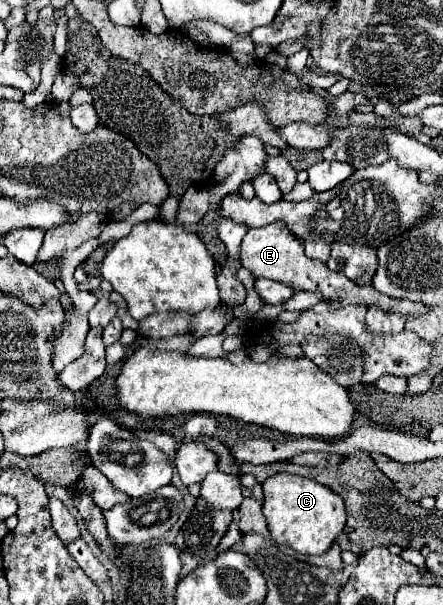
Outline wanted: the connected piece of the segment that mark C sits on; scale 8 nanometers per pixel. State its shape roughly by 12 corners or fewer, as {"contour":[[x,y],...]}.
{"contour":[[288,473],[262,483],[272,539],[322,555],[346,523],[344,499]]}

